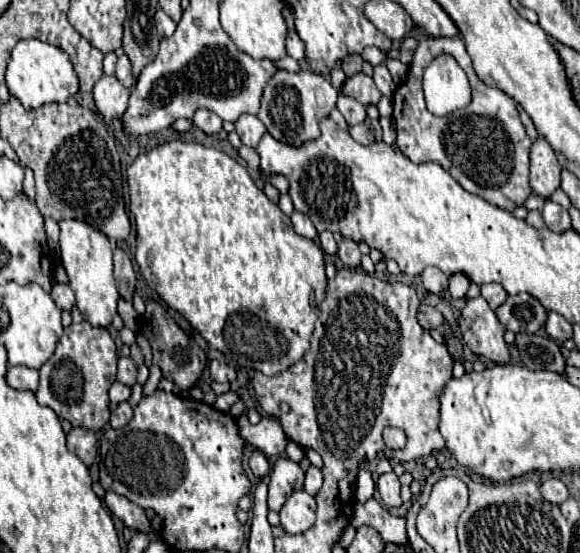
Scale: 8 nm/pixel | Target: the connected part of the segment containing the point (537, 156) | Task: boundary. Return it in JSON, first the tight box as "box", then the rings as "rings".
{"box":[531,137,561,197],"rings":[[[537,137],[531,147],[531,189],[541,197],[549,197],[561,185],[561,165],[549,143]]]}

